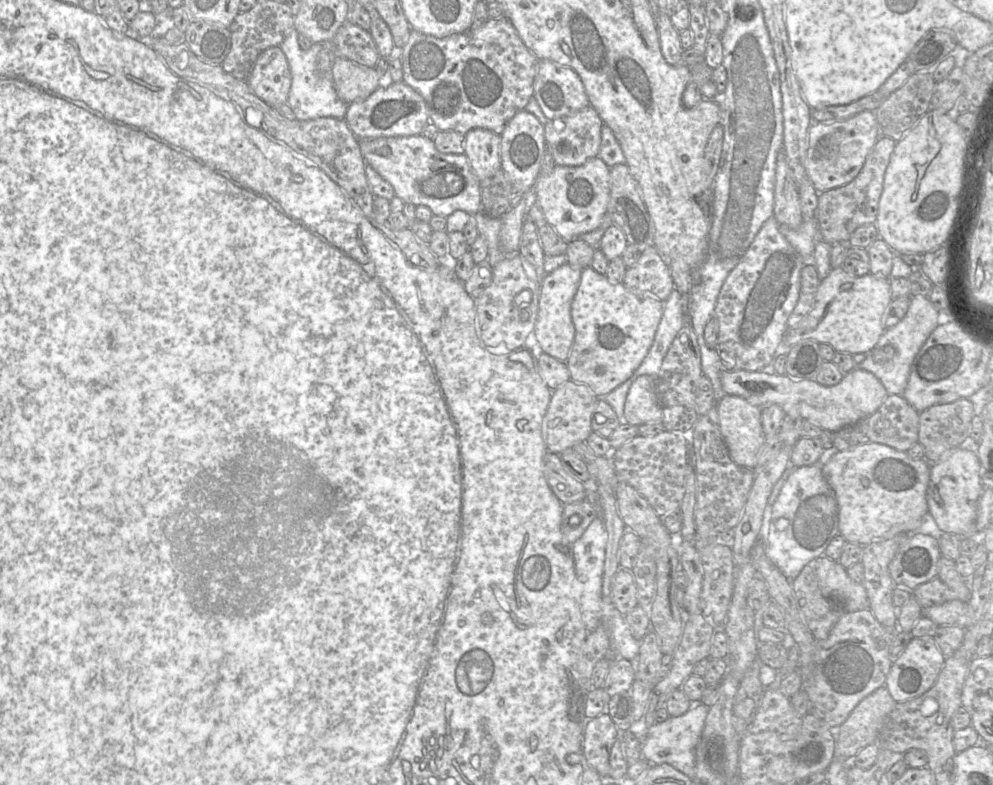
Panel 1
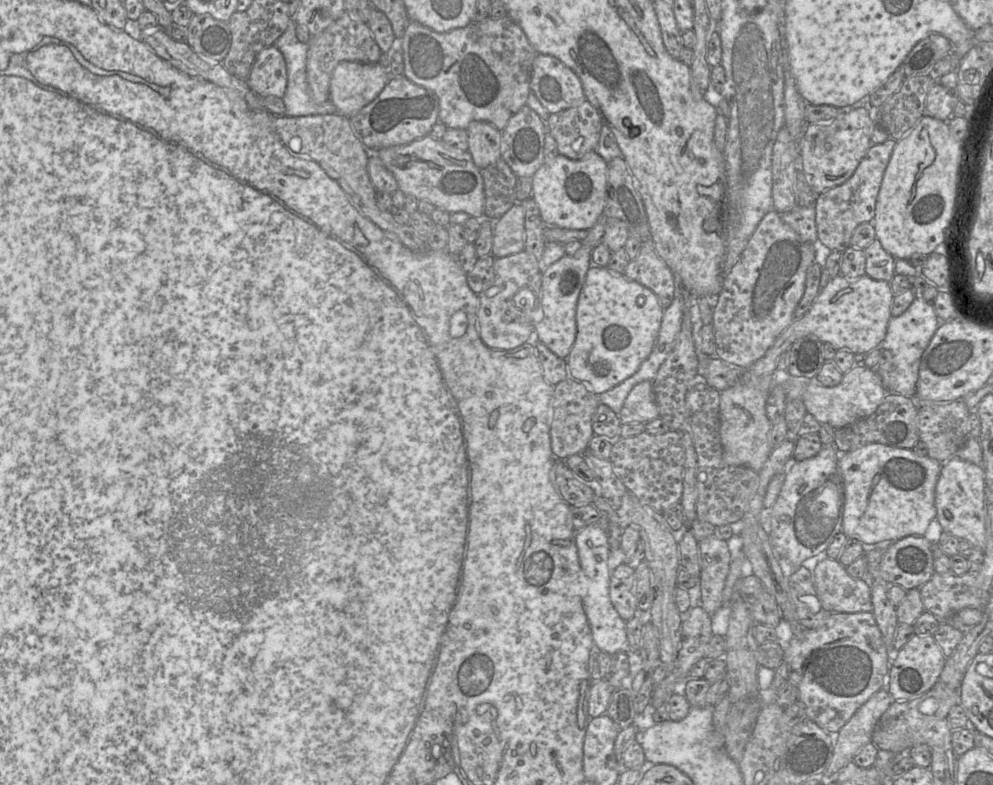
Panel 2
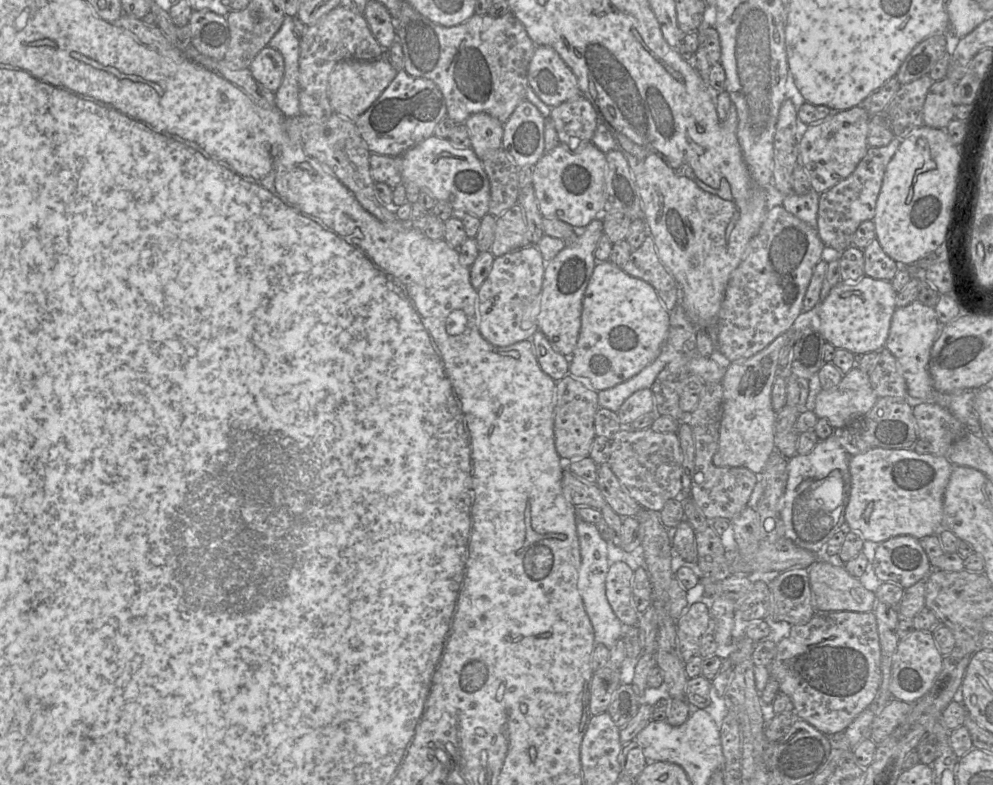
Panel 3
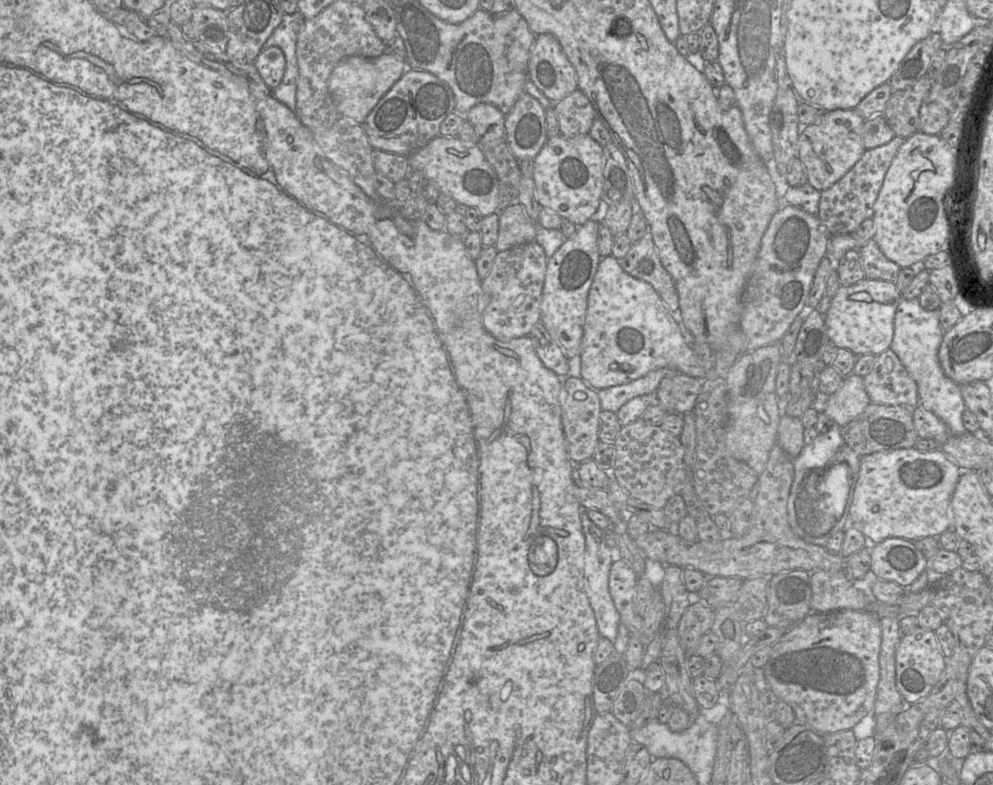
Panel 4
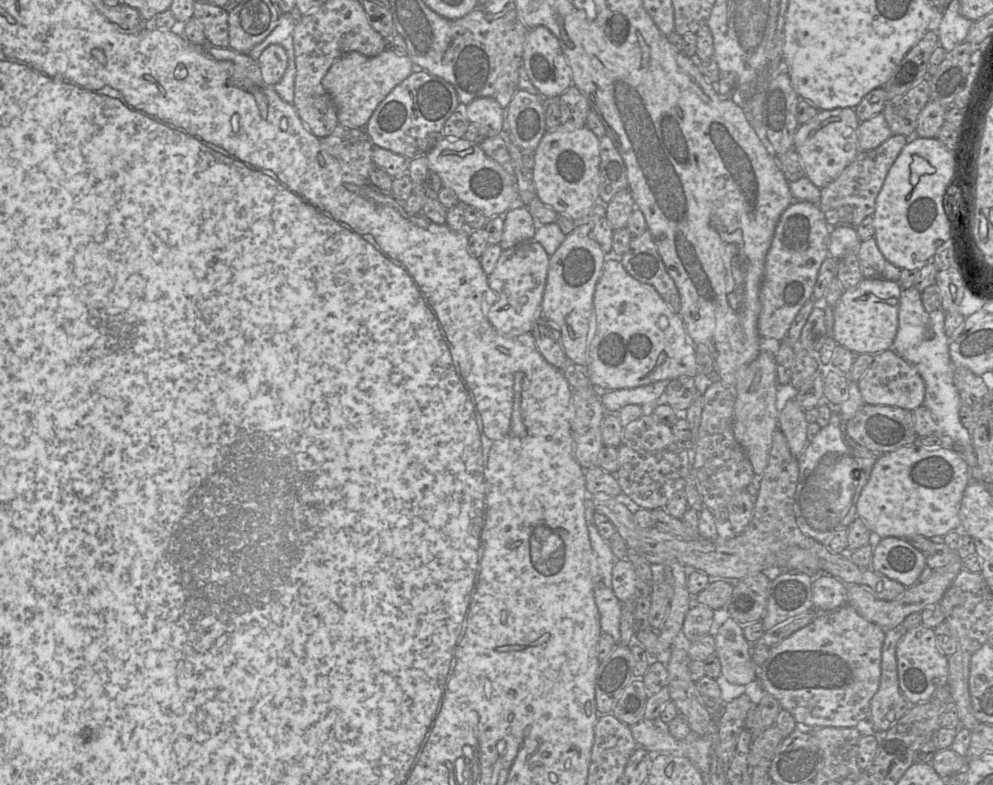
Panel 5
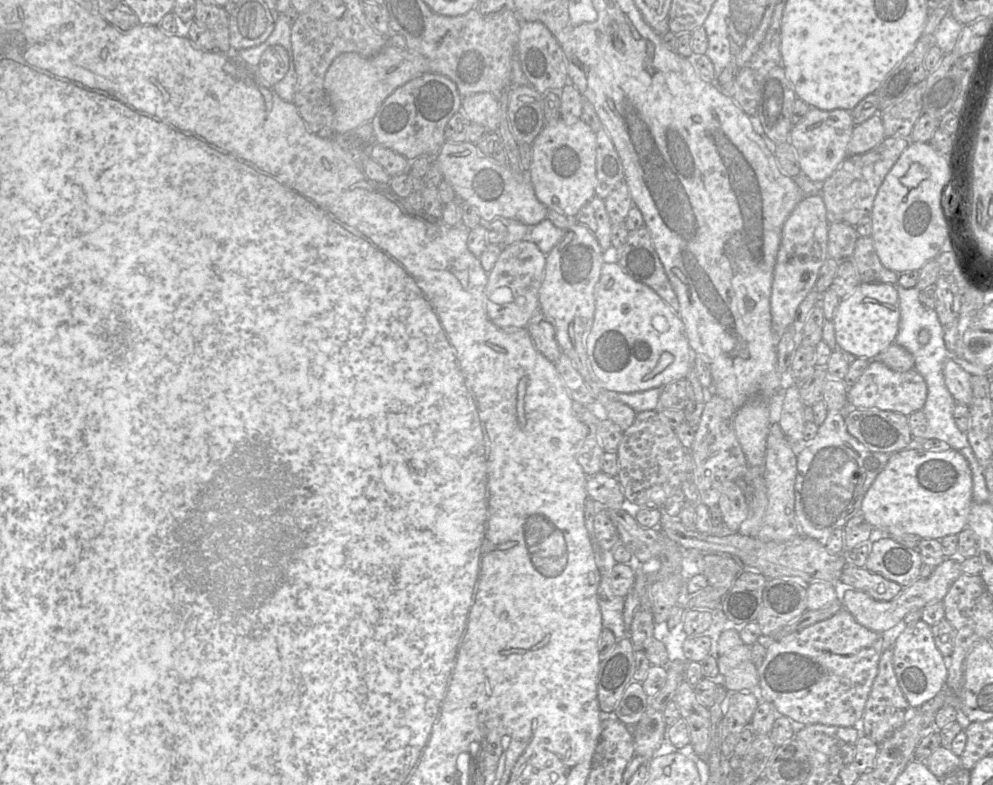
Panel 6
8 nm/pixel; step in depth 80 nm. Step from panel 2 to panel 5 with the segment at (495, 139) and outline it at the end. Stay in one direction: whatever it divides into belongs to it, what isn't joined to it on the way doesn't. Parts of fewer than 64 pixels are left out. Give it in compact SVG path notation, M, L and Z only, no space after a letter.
M491 97L476 98L465 106L465 117L485 137L503 135L505 131L505 109Z

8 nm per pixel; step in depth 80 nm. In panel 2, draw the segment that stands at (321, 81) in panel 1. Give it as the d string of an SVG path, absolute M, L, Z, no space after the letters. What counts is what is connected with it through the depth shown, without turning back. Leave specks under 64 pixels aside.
M292 18L284 33L274 43L286 63L287 86L282 97L285 115L295 117L337 113L330 99L316 103L312 98L306 76L308 44L297 39L295 27Z

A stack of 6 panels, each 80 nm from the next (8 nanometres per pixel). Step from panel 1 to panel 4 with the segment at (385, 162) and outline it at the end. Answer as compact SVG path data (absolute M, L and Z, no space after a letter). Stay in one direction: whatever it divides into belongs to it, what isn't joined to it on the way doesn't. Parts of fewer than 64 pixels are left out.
M438 135L430 140L425 146L408 156L410 170L420 171L427 181L434 181L439 192L453 198L457 204L475 208L486 217L499 212L499 182L493 167L486 160L479 145L467 145L458 137Z

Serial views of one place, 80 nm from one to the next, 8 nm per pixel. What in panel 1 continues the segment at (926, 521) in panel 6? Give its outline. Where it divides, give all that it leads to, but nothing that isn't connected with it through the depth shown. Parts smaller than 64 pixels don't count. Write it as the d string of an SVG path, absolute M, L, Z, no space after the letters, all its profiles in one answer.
M881 443L859 444L848 450L828 452L825 456L825 463L822 467L822 473L828 484L834 490L839 509L839 534L847 542L865 546L876 540L886 540L893 538L900 533L917 532L922 523L923 516L928 512L926 491L930 478L931 465L925 459L912 459L906 452L898 451L890 446Z

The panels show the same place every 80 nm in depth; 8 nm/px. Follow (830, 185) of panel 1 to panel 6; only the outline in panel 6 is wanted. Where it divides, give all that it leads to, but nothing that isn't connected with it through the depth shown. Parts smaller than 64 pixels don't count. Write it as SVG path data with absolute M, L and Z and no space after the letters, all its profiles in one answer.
M810 107L803 120L795 124L790 133L790 143L797 152L802 174L814 183L826 181L848 157L847 147L854 126L850 111Z

